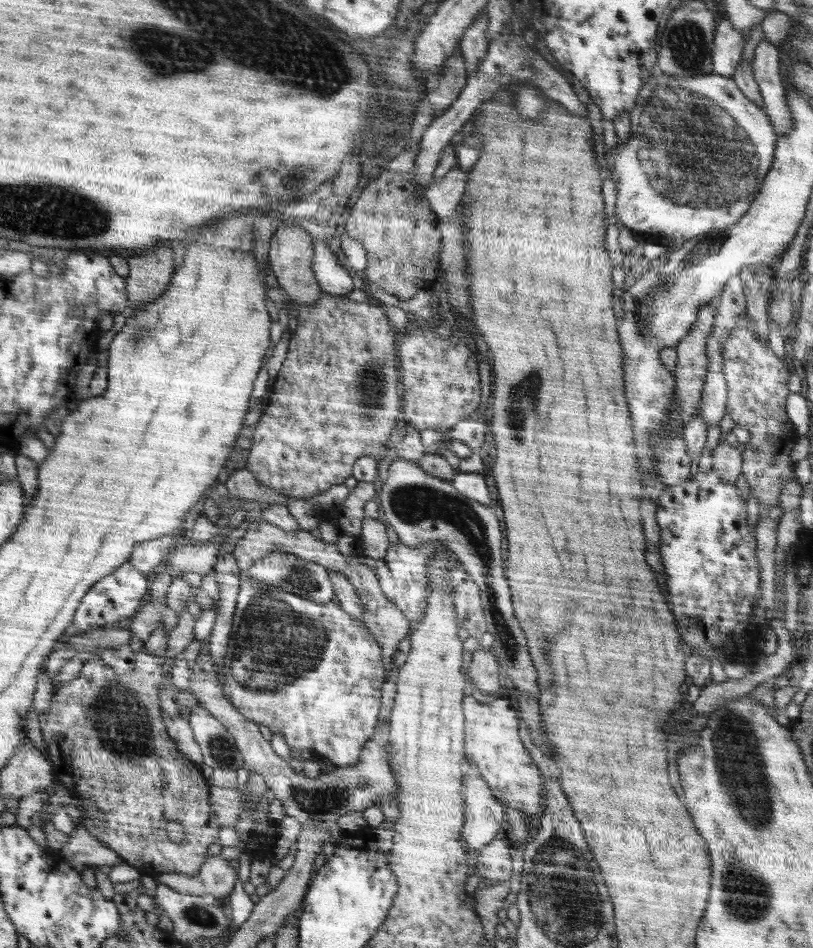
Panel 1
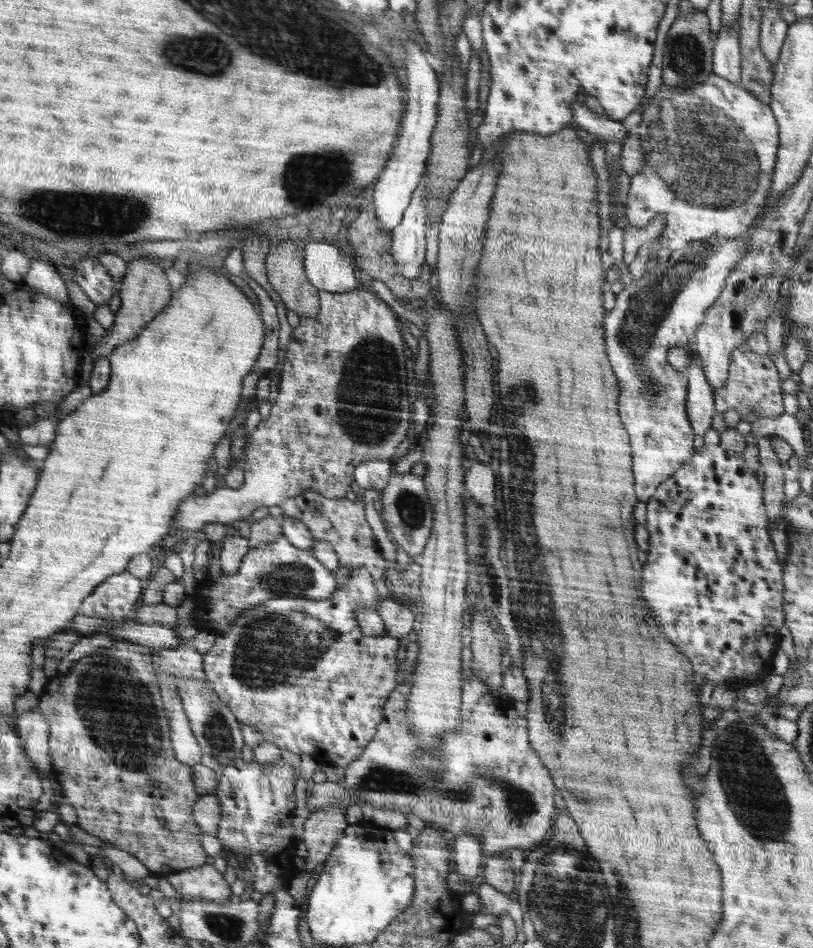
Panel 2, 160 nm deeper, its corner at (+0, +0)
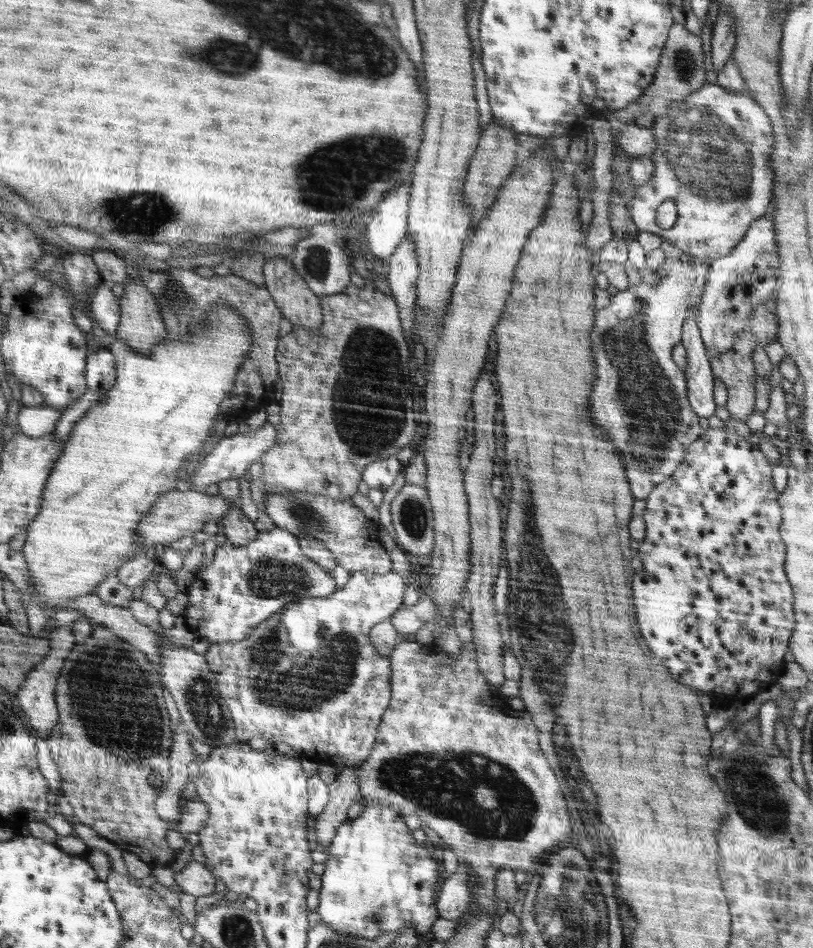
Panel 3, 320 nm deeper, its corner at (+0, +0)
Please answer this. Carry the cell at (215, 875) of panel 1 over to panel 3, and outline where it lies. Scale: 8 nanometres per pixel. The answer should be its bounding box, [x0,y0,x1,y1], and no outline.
[175,860,216,897]

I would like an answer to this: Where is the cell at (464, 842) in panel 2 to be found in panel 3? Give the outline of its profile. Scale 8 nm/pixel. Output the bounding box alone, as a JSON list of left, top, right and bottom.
[436,862,471,921]

